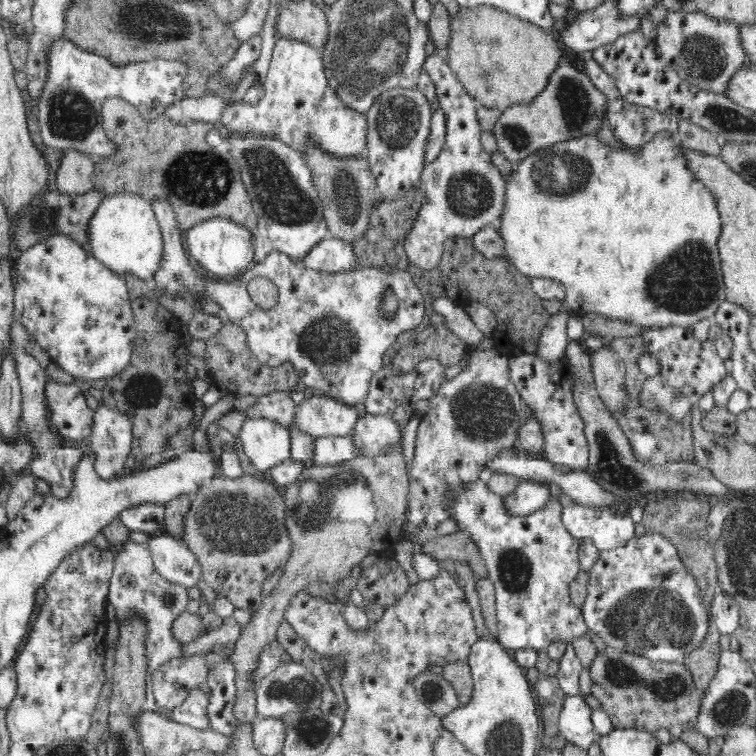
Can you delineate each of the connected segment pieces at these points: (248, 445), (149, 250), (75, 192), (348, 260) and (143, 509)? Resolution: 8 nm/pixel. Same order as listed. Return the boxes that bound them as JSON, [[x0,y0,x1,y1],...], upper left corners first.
[[238,418,292,473],[89,191,165,281],[55,150,94,196],[304,236,360,272],[120,502,166,535]]

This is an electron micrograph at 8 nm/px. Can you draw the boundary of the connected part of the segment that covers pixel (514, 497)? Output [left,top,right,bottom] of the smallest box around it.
[503,480,556,515]

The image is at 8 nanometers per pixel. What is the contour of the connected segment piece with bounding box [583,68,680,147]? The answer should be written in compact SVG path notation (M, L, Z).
M584 68L583 71L592 81L593 87L604 95L605 118L608 120L608 124L610 124L610 128L616 138L620 139L622 143L626 143L631 147L637 147L643 145L647 140L650 140L656 132L668 131L672 134L677 134L680 120L677 116L656 110L649 106L631 103L625 96L622 96L622 92L618 89L618 85L616 85L612 76L608 73L604 74L602 68Z

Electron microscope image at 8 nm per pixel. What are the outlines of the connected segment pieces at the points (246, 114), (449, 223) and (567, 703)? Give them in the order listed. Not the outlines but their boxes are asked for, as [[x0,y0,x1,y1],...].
[[215,36,368,159],[404,52,508,273],[558,695,598,751]]

